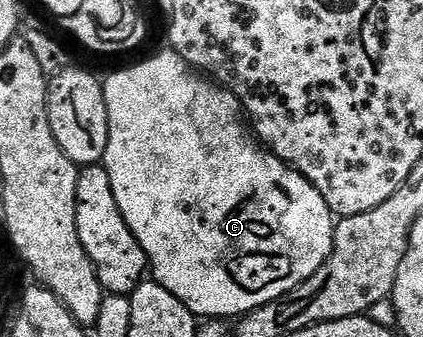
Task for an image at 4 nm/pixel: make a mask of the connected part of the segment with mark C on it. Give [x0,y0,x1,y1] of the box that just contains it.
[104,51,336,319]

